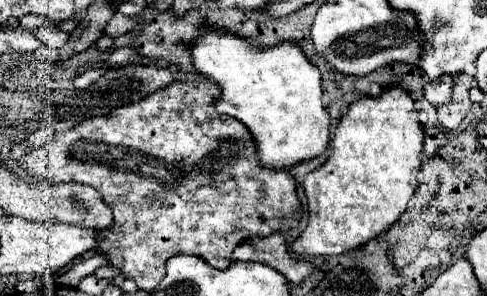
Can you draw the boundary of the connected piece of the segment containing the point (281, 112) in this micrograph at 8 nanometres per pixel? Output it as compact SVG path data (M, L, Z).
M200 23L196 27L196 33L196 39L186 45L192 65L196 67L200 77L220 87L220 97L214 101L214 107L220 113L236 117L244 125L248 125L256 139L262 165L272 169L284 169L292 167L294 163L318 157L326 149L330 135L330 113L322 105L322 73L306 57L296 41L280 41L274 47L262 47L246 37L216 29L208 23Z

